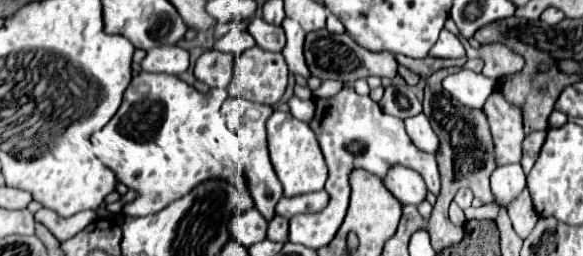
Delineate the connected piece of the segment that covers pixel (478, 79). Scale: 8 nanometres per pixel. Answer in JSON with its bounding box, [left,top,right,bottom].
[442,70,496,110]

